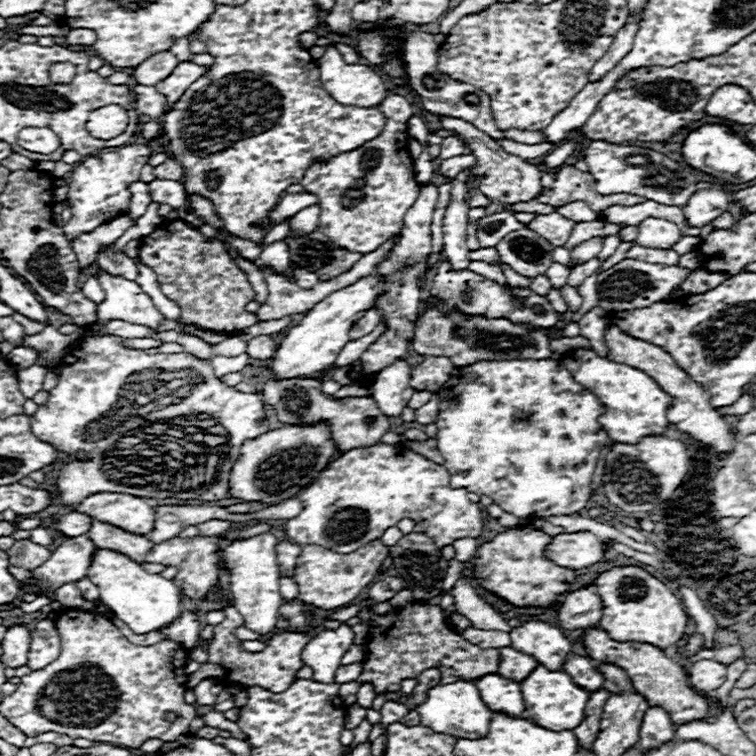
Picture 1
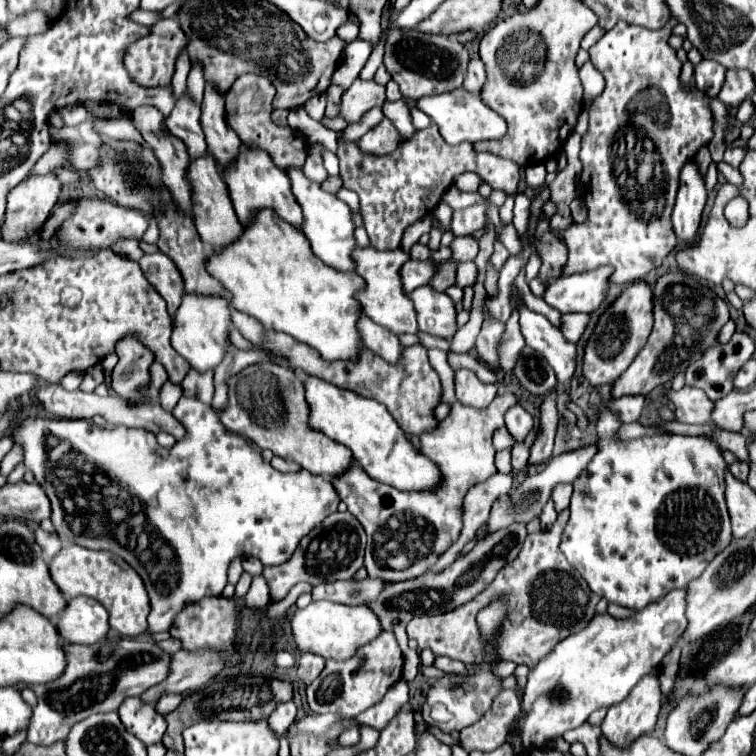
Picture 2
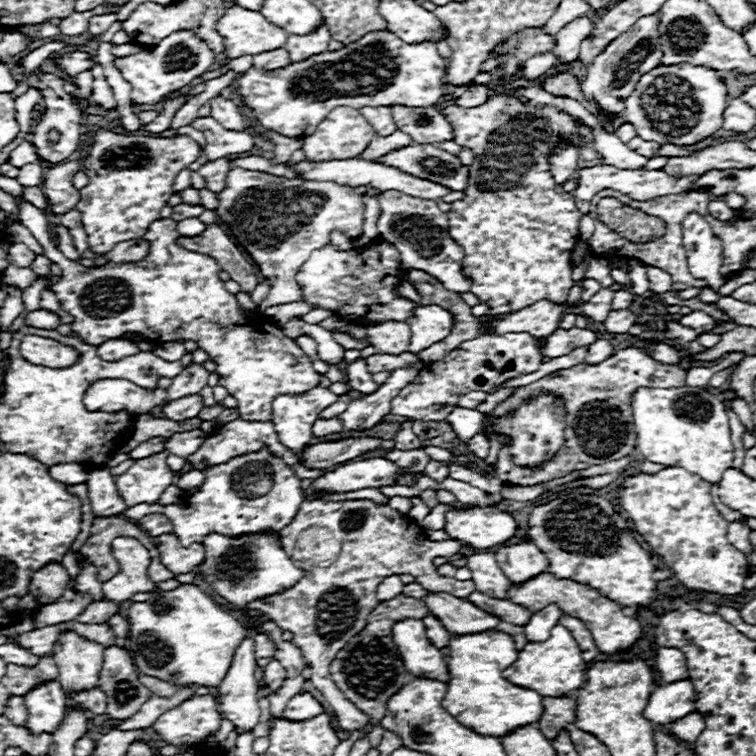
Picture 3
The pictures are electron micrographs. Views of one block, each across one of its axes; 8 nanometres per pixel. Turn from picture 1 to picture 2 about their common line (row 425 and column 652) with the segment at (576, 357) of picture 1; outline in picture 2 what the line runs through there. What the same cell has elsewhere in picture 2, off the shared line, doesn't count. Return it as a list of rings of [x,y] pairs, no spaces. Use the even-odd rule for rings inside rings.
[[[688,588],[672,590],[660,600],[650,602],[644,610],[634,612],[628,618],[614,618],[608,612],[596,614],[584,630],[570,634],[568,638],[564,638],[564,642],[558,642],[554,650],[546,654],[538,662],[538,666],[532,668],[528,674],[528,684],[522,698],[522,714],[518,720],[522,724],[524,746],[526,748],[544,746],[544,742],[548,742],[550,738],[560,736],[566,730],[578,728],[580,724],[584,724],[594,710],[602,706],[610,708],[612,704],[622,702],[642,676],[650,674],[654,668],[660,666],[662,658],[668,654],[668,650],[672,650],[678,644],[684,630],[688,628],[686,594],[688,594]]]

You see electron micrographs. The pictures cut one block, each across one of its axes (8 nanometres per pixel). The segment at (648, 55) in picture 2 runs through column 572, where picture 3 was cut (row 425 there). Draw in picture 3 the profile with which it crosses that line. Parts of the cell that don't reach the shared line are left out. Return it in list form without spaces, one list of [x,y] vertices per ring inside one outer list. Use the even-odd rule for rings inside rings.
[[[234,420],[234,422],[224,424],[220,430],[216,430],[214,436],[208,436],[208,438],[202,442],[202,446],[200,446],[194,454],[190,454],[186,460],[188,460],[188,464],[190,464],[192,468],[204,472],[206,466],[216,466],[216,464],[222,464],[222,462],[232,460],[234,456],[258,452],[262,446],[268,446],[268,450],[270,450],[274,456],[282,458],[288,466],[296,466],[296,464],[298,464],[298,458],[294,456],[294,452],[280,444],[278,436],[274,434],[272,422],[246,422],[246,420]]]

